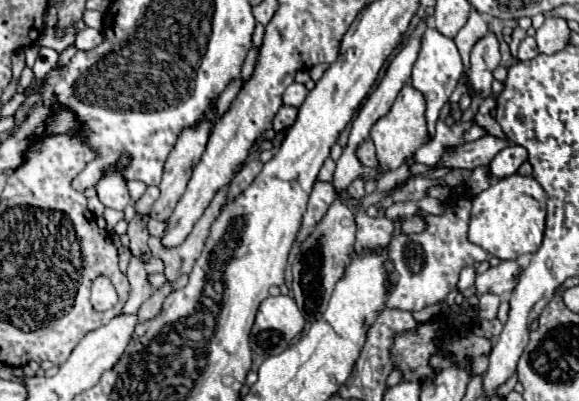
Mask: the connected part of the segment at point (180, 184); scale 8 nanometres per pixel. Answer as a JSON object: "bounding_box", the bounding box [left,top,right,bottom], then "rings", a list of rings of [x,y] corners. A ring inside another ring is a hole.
{"bounding_box":[150,109,216,221],"rings":[[[212,109],[196,129],[184,129],[182,135],[178,137],[178,143],[166,161],[164,177],[160,183],[160,197],[154,201],[154,205],[150,209],[150,217],[158,219],[158,221],[166,221],[172,215],[178,199],[182,197],[182,193],[186,189],[192,169],[196,167],[200,155],[206,149],[214,113],[216,113],[216,109]]]}

